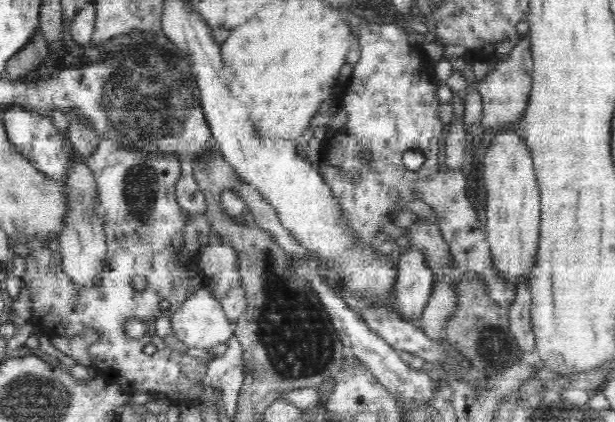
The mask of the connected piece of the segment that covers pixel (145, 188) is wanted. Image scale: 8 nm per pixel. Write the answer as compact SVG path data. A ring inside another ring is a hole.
M101 141L94 155L85 159L86 165L90 167L94 178L97 179L98 200L105 216L107 257L104 259L103 273L90 286L77 287L63 273L59 251L54 252L45 244L42 248L25 252L26 274L23 276L23 282L27 284L31 293L30 322L50 340L54 337L76 337L86 329L94 329L96 333L100 333L100 336L98 341L87 347L87 350L91 358L90 366L94 368L97 377L104 378L104 381L109 384L119 384L131 395L136 389L152 391L151 395L154 398L173 402L176 393L182 393L198 385L196 379L204 377L208 365L202 367L200 363L200 367L170 367L170 365L178 365L178 352L172 351L171 348L166 349L162 345L163 339L160 339L160 336L144 335L140 339L130 339L123 335L123 325L132 317L170 317L176 313L183 301L186 301L188 279L196 275L202 277L202 271L199 270L198 260L194 262L181 257L184 230L189 214L178 205L174 196L174 185L181 176L182 162L178 157L134 153L129 151L128 147L138 147L138 145ZM137 275L146 277L148 281L143 292L134 289L133 280ZM164 299L170 302L170 307L166 310L158 306ZM148 345L156 347L156 353L146 355L144 347Z

